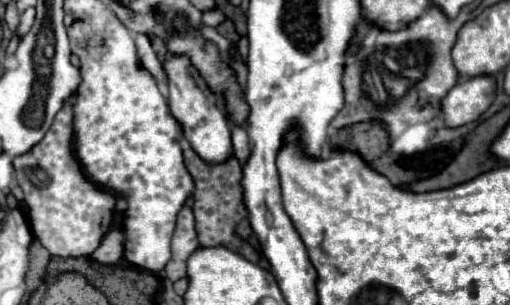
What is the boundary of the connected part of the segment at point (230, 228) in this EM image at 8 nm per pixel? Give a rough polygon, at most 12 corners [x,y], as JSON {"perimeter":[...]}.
{"perimeter":[[183,150],[195,182],[201,246],[227,246],[251,262],[259,252],[235,234],[247,218],[241,166],[203,162]]}

